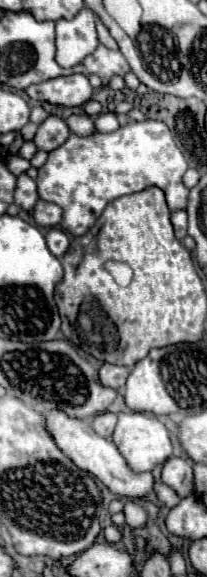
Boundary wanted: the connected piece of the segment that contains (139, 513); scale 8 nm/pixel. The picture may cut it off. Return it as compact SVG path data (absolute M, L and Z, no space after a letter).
M133 500L125 502L123 512L125 512L125 522L131 528L143 528L147 524L147 510L143 506L139 506L137 502L133 502Z

